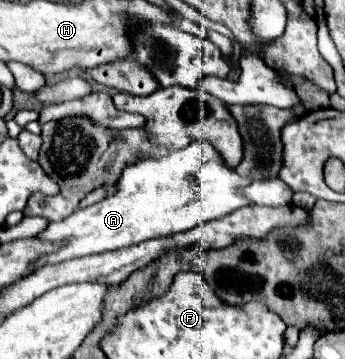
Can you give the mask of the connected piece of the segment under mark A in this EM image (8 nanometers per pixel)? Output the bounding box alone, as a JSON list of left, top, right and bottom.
[34,141,252,267]

